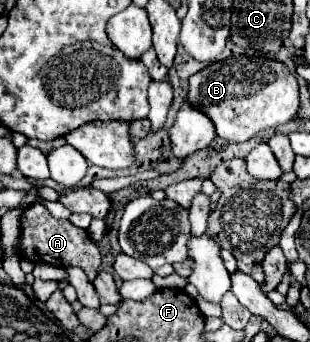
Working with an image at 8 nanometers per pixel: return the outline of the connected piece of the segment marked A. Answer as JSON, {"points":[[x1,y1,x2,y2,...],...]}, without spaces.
{"points":[[32,204,24,210,22,220,22,236,20,236,20,254,28,258,30,262,46,262,54,266,80,266,90,280,96,278,98,266,100,266,100,250,98,246,88,238,86,230,76,228,70,220,56,220,52,214,40,204]]}

